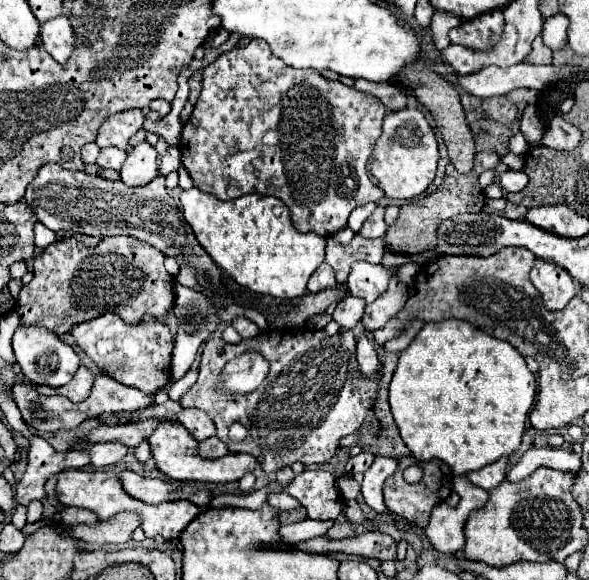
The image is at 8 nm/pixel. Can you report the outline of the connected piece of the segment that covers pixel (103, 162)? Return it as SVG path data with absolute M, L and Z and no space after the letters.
M101 148L101 152L99 152L99 156L97 156L97 160L95 160L95 164L97 166L101 166L101 168L113 168L113 170L119 170L121 168L121 164L125 162L125 152L123 150L119 150L119 148Z

